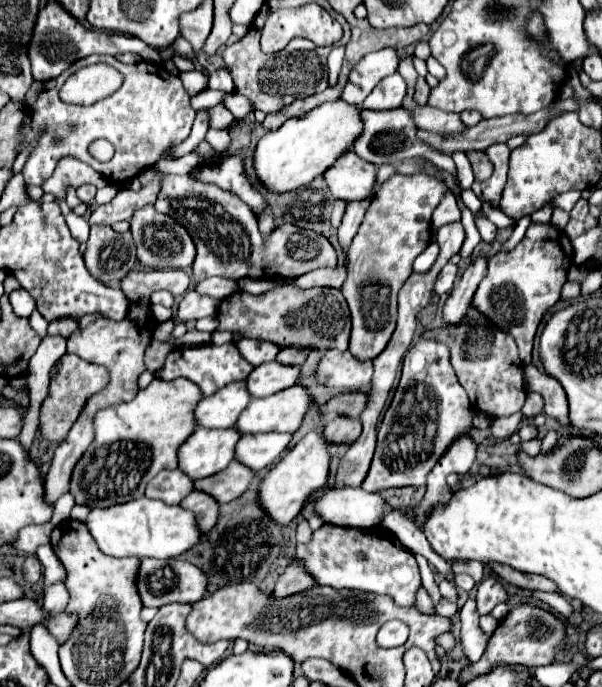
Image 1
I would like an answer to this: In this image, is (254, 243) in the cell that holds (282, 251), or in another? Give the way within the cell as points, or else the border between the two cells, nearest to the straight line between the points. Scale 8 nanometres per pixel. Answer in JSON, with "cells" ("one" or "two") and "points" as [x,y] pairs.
{"cells":"one","points":[[267,253]]}

